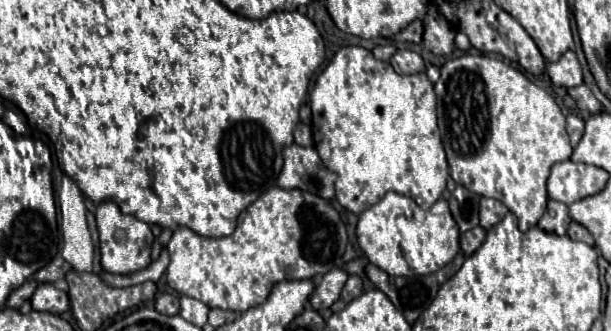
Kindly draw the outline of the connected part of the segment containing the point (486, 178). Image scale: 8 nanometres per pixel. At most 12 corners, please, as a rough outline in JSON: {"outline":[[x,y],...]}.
{"outline":[[501,58],[441,66],[451,178],[529,230],[573,152],[561,108]]}

